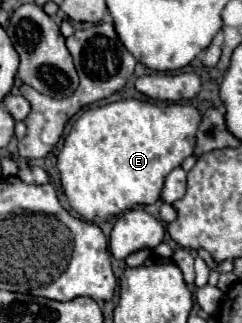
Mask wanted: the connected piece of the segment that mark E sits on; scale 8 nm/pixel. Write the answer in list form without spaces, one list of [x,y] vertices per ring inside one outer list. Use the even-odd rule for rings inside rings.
[[[135,98],[88,109],[74,122],[58,154],[58,170],[70,206],[86,220],[110,220],[136,204],[154,204],[160,198],[164,178],[194,152],[200,112],[186,103],[152,102]]]

